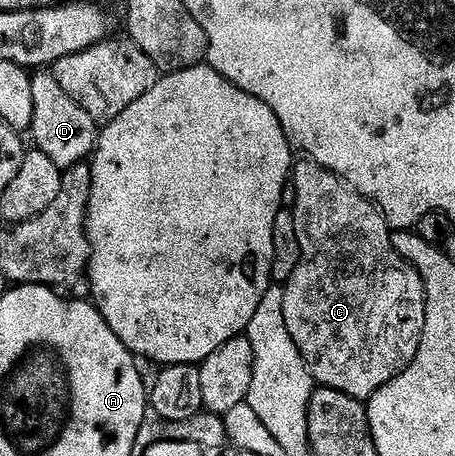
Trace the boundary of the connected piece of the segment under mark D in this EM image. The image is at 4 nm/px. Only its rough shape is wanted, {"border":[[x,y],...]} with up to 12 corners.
{"border":[[52,73],[31,78],[33,146],[57,167],[91,158],[99,124]]}

